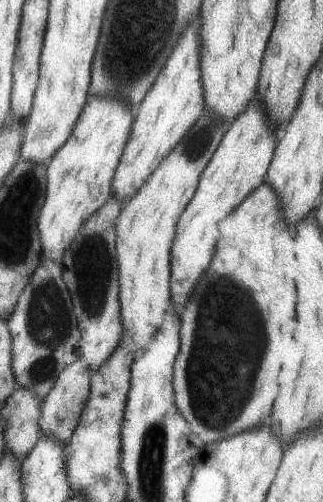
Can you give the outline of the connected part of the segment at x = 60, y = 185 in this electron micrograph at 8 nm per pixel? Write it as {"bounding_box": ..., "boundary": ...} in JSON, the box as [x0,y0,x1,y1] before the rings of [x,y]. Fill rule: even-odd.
{"bounding_box":[36,96,134,265],"boundary":[[[88,96],[67,140],[46,164],[46,198],[36,222],[41,256],[61,265],[65,249],[81,225],[111,194],[111,177],[128,139],[134,112],[124,101]]]}

